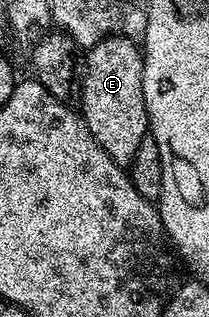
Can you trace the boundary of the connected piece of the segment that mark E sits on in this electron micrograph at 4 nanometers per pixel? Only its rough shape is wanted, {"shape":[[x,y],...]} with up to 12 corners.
{"shape":[[87,48],[78,107],[94,141],[131,164],[150,135],[141,48]]}

